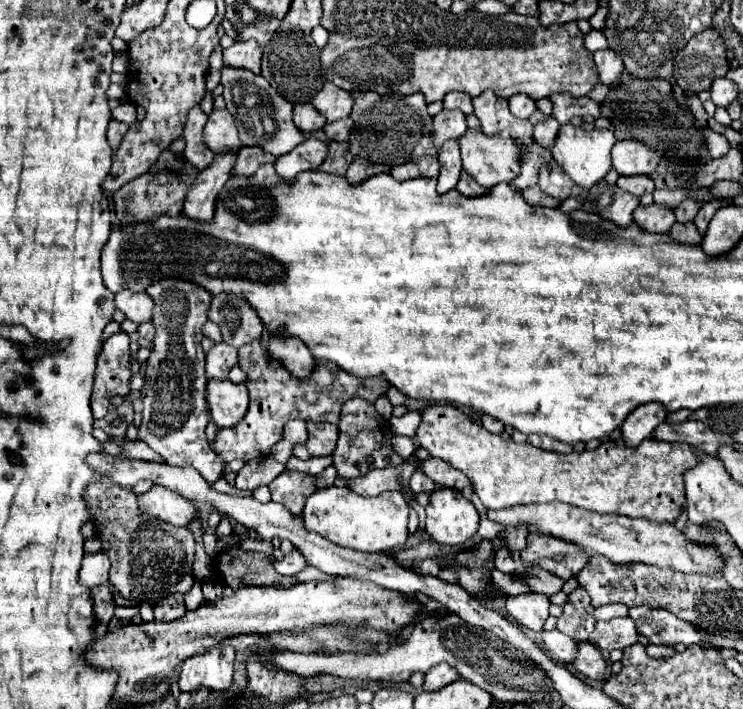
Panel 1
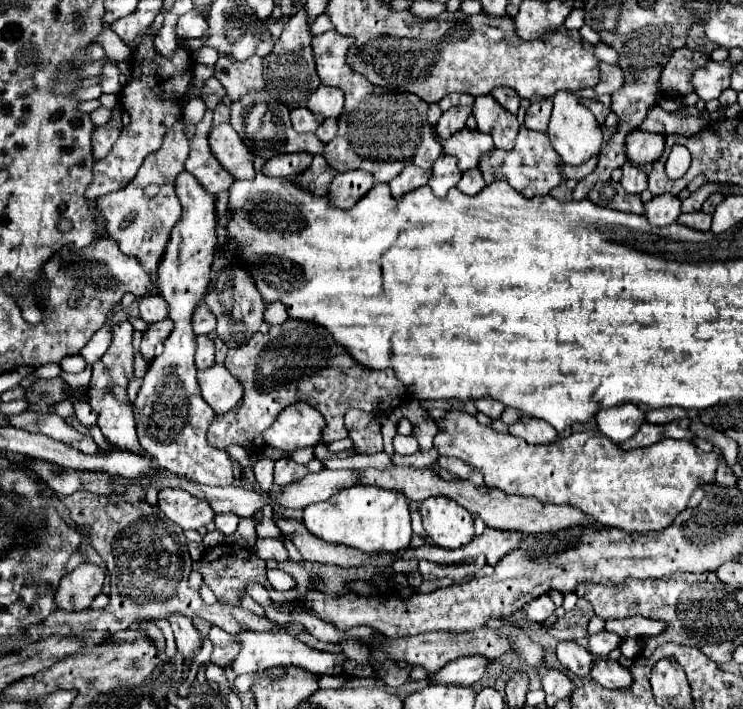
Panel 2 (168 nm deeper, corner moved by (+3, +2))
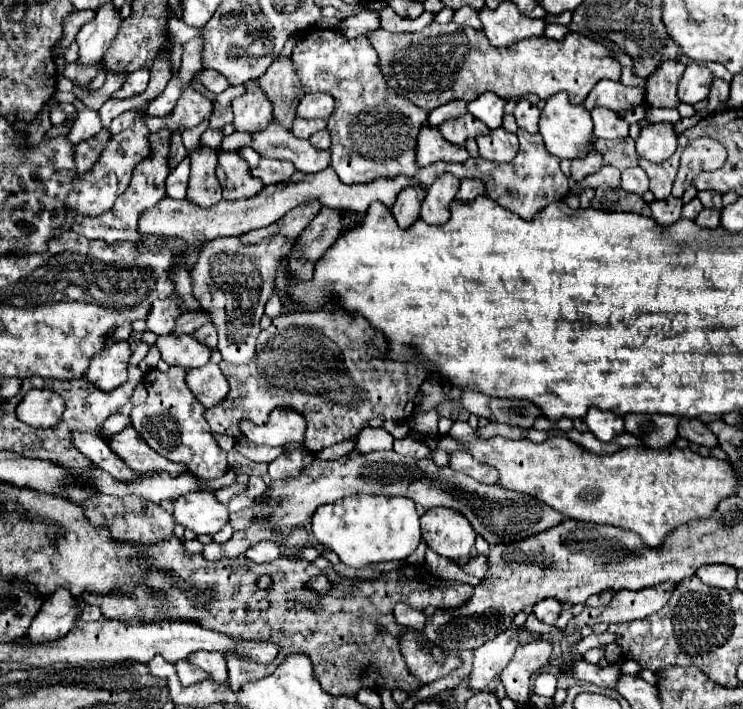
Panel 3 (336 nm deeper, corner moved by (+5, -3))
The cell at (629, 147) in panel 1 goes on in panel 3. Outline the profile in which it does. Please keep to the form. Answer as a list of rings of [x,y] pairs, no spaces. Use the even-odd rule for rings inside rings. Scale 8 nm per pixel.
[[[651,124],[641,130],[635,144],[639,158],[649,162],[663,162],[677,148],[677,134],[673,132],[673,124]]]

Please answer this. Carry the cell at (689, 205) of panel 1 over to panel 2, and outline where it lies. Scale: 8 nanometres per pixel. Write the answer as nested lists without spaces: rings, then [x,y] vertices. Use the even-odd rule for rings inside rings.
[[[705,183],[705,185],[701,185],[695,193],[691,193],[691,195],[683,201],[683,205],[681,205],[683,213],[699,211],[699,209],[701,209],[701,205],[705,203],[705,199],[707,199],[711,193],[715,193],[715,191],[725,193],[725,185],[715,185],[715,183]]]

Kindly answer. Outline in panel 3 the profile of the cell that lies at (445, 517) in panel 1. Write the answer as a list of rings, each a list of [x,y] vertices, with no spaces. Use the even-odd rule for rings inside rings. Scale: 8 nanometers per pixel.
[[[445,506],[429,508],[421,516],[421,532],[431,550],[455,562],[465,562],[471,556],[477,536],[463,514]]]

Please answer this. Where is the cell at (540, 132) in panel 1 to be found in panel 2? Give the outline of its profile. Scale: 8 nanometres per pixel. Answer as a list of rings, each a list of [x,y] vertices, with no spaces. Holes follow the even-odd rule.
[[[541,99],[533,105],[529,105],[527,115],[525,115],[525,127],[533,129],[533,131],[545,131],[545,125],[549,123],[551,107],[553,107],[551,99]]]

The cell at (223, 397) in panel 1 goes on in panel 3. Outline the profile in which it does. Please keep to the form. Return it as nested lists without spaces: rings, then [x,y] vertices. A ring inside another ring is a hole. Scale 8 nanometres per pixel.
[[[207,362],[201,368],[187,370],[187,386],[205,408],[223,402],[229,392],[229,384],[215,362]]]

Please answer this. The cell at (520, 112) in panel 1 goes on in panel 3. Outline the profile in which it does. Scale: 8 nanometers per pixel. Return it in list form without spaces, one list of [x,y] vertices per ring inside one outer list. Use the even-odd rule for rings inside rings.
[[[481,94],[479,98],[475,98],[475,102],[471,102],[467,106],[467,112],[473,114],[475,118],[479,118],[481,122],[485,122],[489,128],[499,128],[505,116],[505,100],[499,98],[497,94]]]

